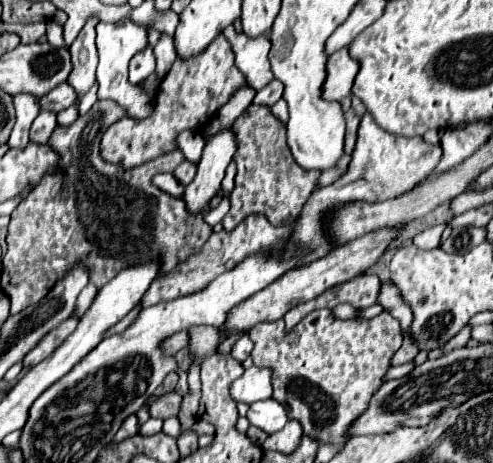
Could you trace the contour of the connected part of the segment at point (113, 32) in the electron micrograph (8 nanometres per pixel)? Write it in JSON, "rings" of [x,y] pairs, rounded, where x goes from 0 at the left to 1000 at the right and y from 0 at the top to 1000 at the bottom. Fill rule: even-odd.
{"rings":[[[258,45],[249,52],[239,50],[199,50],[195,58],[195,102],[199,102],[199,119],[203,119],[203,136],[199,136],[199,153],[195,153],[195,175],[199,175],[199,214],[227,214],[239,227],[247,227],[247,235],[256,240],[260,253],[284,257],[284,253],[300,253],[312,235],[308,227],[308,210],[288,192],[288,188],[272,188],[260,179],[260,136],[264,127],[288,110],[300,97],[300,58]]]}

